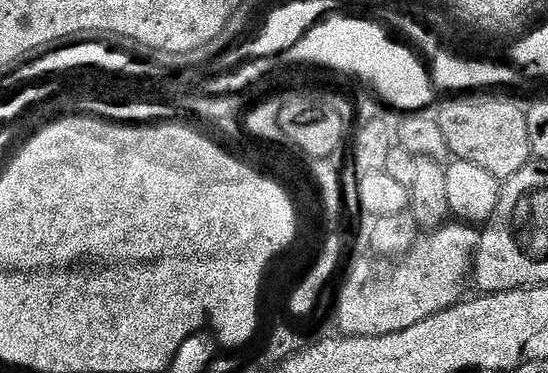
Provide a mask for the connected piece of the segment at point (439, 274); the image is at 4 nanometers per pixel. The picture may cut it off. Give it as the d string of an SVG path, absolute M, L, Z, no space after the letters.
M445 223L431 230L385 273L379 260L358 262L340 289L340 302L336 305L339 332L346 337L390 335L460 304L480 245L480 233L472 229L475 228L468 223Z

